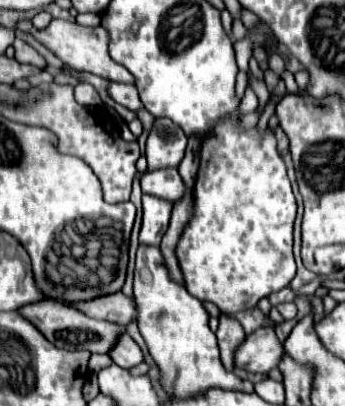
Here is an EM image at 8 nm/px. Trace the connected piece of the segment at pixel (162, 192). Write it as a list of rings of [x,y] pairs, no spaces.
[[[174,167],[146,173],[140,179],[140,185],[142,185],[142,193],[154,195],[154,197],[170,201],[170,203],[176,203],[186,193],[186,185],[184,185],[178,169],[174,169]]]

